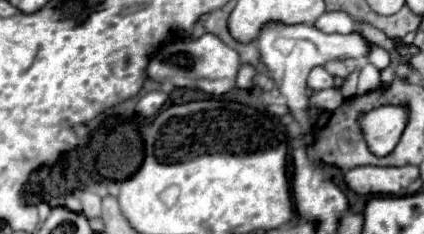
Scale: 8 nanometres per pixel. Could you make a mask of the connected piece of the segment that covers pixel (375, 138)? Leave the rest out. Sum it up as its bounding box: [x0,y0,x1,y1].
[361,105,407,157]

